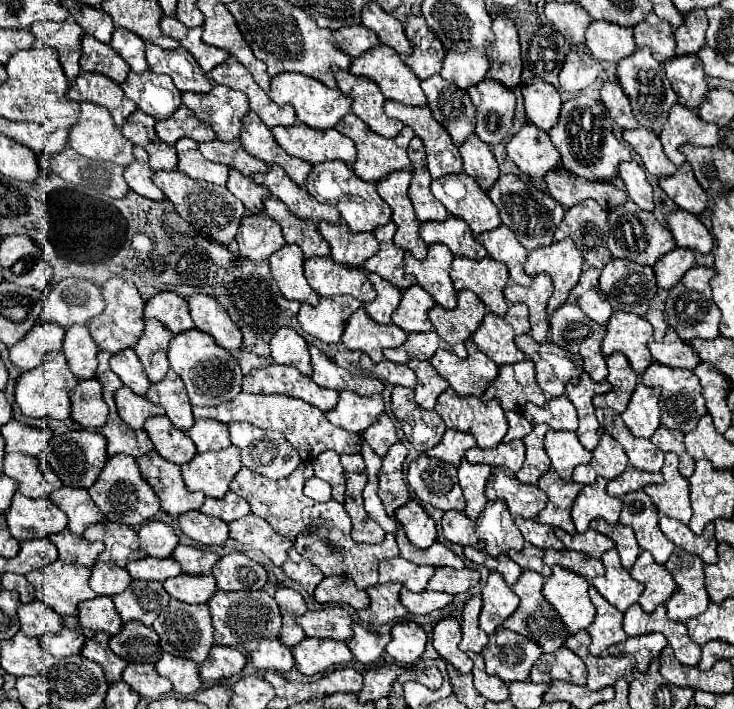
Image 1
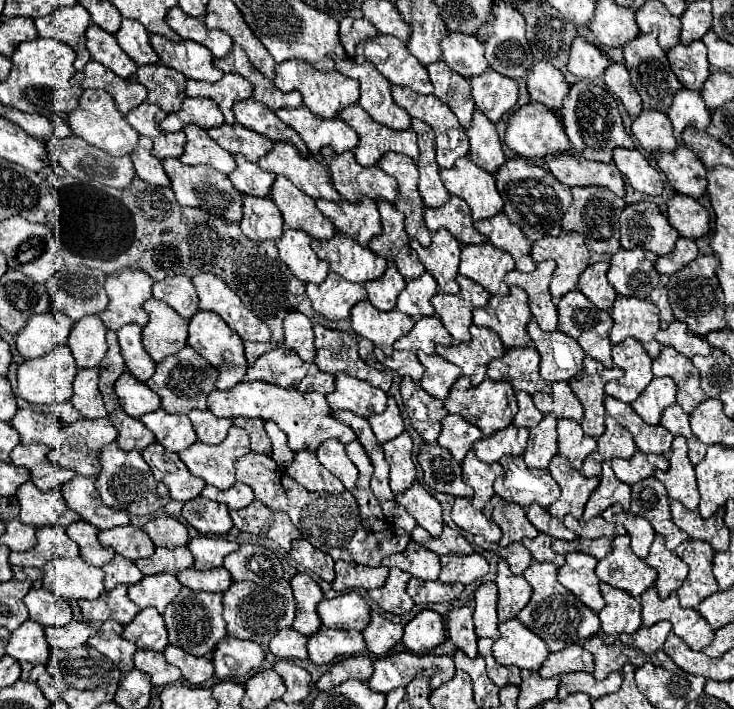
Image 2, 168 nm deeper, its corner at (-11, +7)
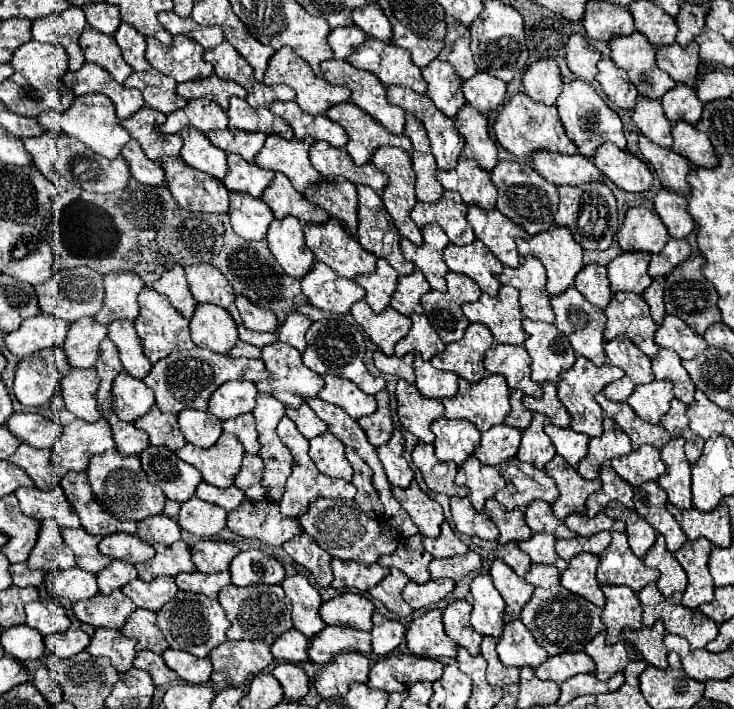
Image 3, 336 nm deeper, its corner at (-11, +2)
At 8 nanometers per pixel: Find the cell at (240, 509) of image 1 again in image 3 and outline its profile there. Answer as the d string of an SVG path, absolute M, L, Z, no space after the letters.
M201 482L195 496L199 496L201 500L207 500L211 504L217 504L221 508L225 508L227 512L235 510L243 500L245 500L245 494L243 490L239 490L237 486L229 486L229 488L215 488L207 482Z

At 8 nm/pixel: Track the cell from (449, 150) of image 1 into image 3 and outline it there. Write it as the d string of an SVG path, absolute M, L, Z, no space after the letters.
M391 86L387 88L387 100L395 106L401 106L405 112L411 112L423 122L439 170L455 168L455 162L459 160L465 146L463 136L459 130L455 130L455 122L447 118L439 108L435 108L427 96L419 96L411 88Z

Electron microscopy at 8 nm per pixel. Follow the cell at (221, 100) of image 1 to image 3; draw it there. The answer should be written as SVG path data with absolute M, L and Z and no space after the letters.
M215 74L209 76L209 78L205 78L205 80L177 84L177 94L183 96L185 100L195 100L195 98L213 100L223 110L227 110L231 96L237 96L237 98L245 98L247 96L245 90L243 90L243 86L239 86L237 82L231 82L231 80L217 78Z

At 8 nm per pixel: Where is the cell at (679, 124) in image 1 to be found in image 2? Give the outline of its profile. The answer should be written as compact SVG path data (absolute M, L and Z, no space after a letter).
M685 87L679 93L675 93L673 105L671 105L671 109L667 109L667 115L673 123L675 139L679 143L681 143L681 131L687 125L703 131L711 123L711 115L707 111L707 105L705 105L701 93L695 93L695 91L685 89Z

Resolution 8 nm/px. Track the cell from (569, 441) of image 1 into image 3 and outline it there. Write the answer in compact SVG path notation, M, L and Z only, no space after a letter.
M547 424L545 430L547 430L557 454L563 456L573 468L577 468L579 460L587 454L589 436L573 432L571 428L559 428L555 424Z

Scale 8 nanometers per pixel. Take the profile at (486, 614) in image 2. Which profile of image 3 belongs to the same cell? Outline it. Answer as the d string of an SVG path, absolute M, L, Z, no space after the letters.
M481 574L471 582L471 596L473 596L473 612L471 612L471 626L481 636L499 638L503 632L503 610L505 602L497 588L491 582L489 574Z

